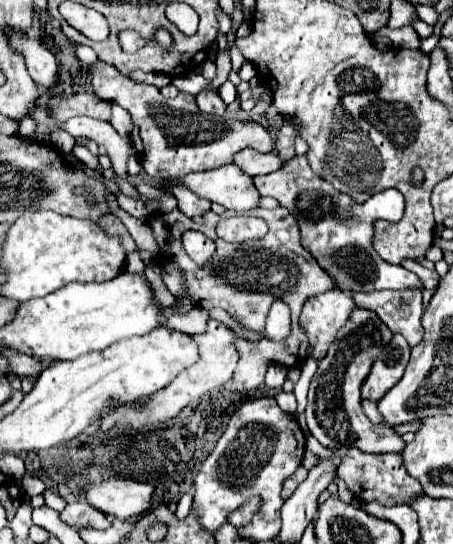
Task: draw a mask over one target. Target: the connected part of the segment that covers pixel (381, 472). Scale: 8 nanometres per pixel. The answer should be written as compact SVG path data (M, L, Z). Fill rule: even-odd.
M351 448L341 460L337 478L345 482L357 500L363 500L365 494L365 502L371 500L379 504L409 504L421 494L419 480L413 480L413 476L409 476L399 454L367 454L359 448Z

